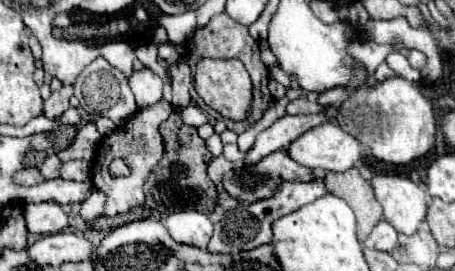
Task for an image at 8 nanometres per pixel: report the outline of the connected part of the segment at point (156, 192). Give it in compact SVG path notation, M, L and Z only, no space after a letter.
M172 112L170 118L160 126L160 134L164 140L164 156L144 184L146 204L152 210L158 210L160 214L172 214L176 210L186 210L186 208L210 214L218 202L216 186L206 174L212 154L208 152L204 140L198 136L196 128L186 126L178 114L180 112Z

